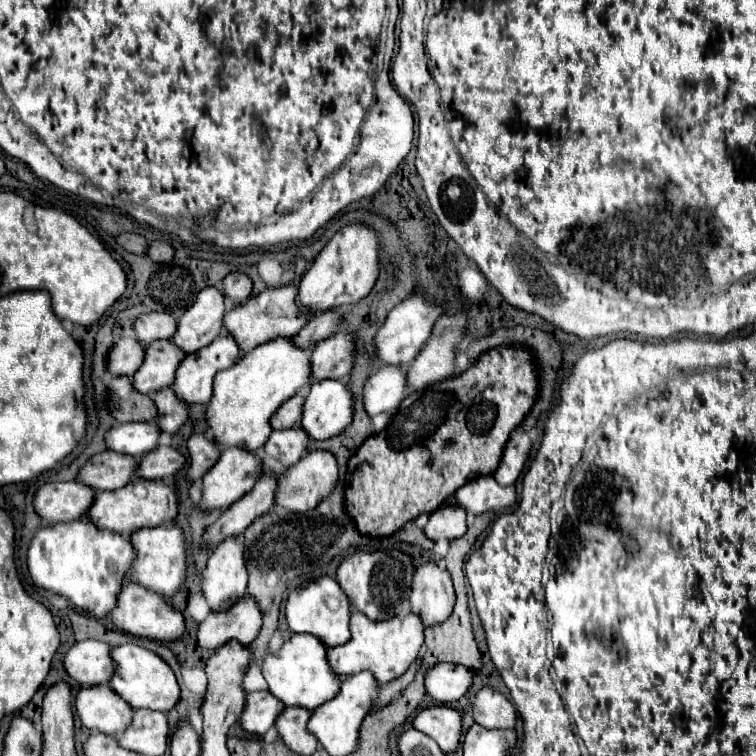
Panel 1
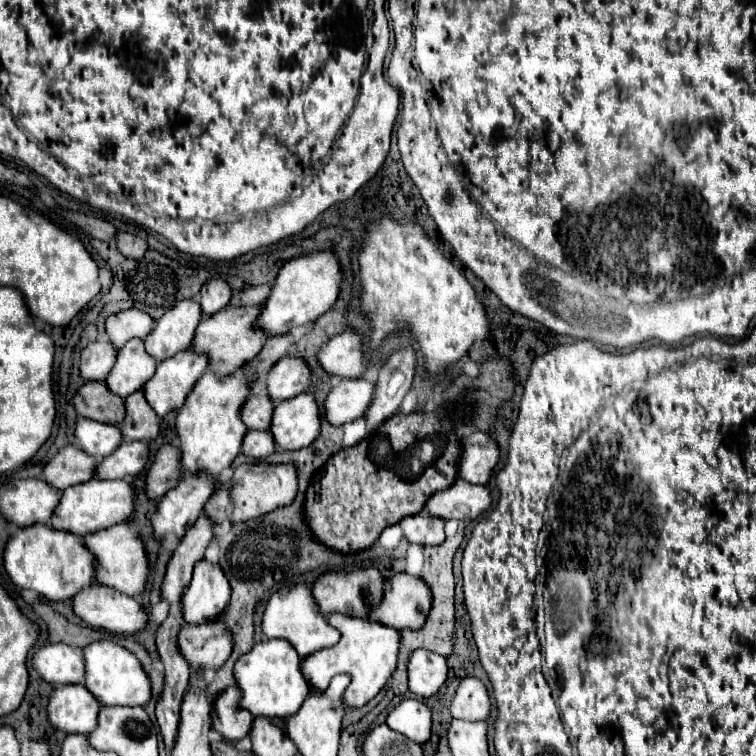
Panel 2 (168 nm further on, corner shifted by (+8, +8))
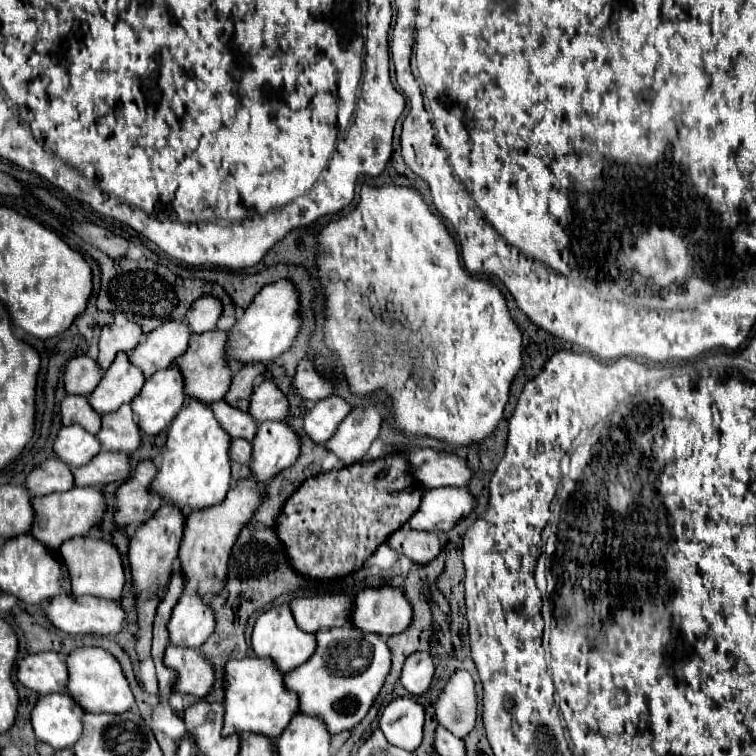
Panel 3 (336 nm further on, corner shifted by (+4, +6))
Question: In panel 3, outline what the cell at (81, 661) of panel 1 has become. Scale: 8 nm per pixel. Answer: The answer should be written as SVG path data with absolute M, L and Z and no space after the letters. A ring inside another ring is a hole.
M40 652L26 656L18 666L18 680L38 692L68 692L68 666L58 652Z

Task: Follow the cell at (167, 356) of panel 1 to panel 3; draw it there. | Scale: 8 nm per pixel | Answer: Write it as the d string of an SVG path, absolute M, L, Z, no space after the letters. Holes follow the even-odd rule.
M118 354L116 362L112 362L112 366L106 370L88 400L96 412L108 414L118 410L122 404L132 402L132 398L140 394L144 382L144 374L140 374L140 370L128 362L128 354Z

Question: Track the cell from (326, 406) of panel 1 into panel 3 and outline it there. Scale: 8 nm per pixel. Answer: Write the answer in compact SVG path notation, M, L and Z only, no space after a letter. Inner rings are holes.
M262 422L258 426L258 434L252 440L252 472L260 484L266 484L280 470L292 466L300 456L300 436L288 422Z

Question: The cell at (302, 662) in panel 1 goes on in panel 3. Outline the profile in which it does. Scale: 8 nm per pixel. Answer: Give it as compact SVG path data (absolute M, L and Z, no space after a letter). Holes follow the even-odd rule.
M246 656L242 660L230 660L226 664L226 716L222 734L254 732L266 738L278 738L288 726L292 716L298 712L298 700L292 690L284 686L284 672L276 670L272 658Z

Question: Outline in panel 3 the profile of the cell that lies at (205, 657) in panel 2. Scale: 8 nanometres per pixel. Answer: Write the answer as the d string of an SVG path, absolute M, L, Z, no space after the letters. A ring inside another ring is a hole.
M168 646L164 656L166 666L174 668L178 672L174 690L194 696L206 696L216 680L216 674L212 670L212 664L200 654L200 650L192 648L180 648L180 646Z

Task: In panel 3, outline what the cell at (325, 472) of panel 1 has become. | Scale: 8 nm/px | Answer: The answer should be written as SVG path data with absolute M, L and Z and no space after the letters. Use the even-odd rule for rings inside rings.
M250 476L240 480L226 494L224 502L210 506L208 510L196 510L188 514L188 522L186 522L184 538L180 546L180 562L182 562L182 572L186 574L186 578L196 580L200 596L212 598L216 592L222 590L226 582L230 550L238 538L238 532L248 524L248 518L252 518L258 504L264 500L264 494L266 490L260 484L256 484L256 480Z

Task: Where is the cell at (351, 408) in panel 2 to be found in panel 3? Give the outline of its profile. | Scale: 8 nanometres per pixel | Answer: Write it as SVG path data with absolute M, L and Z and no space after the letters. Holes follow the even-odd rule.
M328 396L308 410L304 430L314 442L326 444L350 410L352 406L342 396Z

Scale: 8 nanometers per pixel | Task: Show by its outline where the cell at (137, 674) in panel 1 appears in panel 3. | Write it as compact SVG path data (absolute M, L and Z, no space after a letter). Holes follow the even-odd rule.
M76 648L68 658L68 690L76 698L76 702L84 708L84 712L112 712L120 714L130 710L136 704L136 698L124 678L124 670L120 662L104 648Z

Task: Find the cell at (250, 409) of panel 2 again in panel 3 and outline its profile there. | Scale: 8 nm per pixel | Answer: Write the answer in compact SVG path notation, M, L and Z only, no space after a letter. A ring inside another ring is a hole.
M224 400L214 402L212 404L212 410L214 410L218 422L224 426L224 430L228 430L228 434L232 438L252 440L256 436L258 424L252 418L252 414L242 412L242 410L236 410L234 406L228 406L228 402L224 402Z

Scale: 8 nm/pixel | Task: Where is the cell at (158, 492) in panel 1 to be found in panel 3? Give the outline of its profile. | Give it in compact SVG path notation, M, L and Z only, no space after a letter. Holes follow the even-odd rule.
M74 486L68 492L58 492L58 494L48 494L34 498L34 510L36 510L36 520L32 526L34 538L38 538L42 544L46 544L50 550L58 550L66 540L76 538L76 536L86 536L92 528L96 528L104 514L106 514L106 496L100 488L92 486Z

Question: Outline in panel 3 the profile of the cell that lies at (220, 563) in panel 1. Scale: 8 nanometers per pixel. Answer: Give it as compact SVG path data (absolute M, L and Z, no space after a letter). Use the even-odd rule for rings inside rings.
M182 594L168 622L170 642L200 648L210 638L214 626L216 614L212 614L212 606L206 604L200 594Z

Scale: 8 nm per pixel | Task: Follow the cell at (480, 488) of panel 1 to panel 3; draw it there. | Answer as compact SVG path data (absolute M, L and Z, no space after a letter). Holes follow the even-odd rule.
M436 488L436 490L426 490L422 496L422 504L418 512L410 518L410 526L416 530L432 530L432 532L442 532L454 528L460 520L470 516L476 510L476 496L468 488Z

